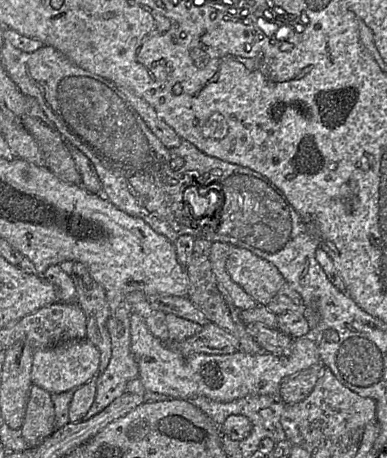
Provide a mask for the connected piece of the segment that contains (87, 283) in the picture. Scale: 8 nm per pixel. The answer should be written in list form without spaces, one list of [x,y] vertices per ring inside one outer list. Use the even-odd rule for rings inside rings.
[[[79,261],[73,262],[73,270],[70,276],[76,288],[75,303],[86,316],[85,339],[99,349],[98,373],[102,373],[108,366],[112,354],[111,337],[107,328],[110,307],[106,292],[101,285],[93,280],[86,266]]]

